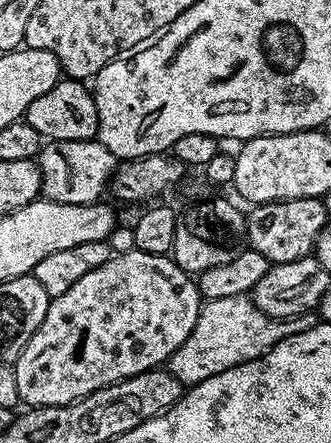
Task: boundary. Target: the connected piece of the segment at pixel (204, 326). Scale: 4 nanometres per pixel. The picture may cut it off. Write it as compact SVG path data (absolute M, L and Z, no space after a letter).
M250 295L233 298L213 298L200 307L197 326L193 326L193 334L173 350L165 365L185 386L205 382L205 378L213 378L213 374L221 374L221 370L229 370L246 360L261 358L277 341L288 335L289 328L282 320L274 320L257 308Z

